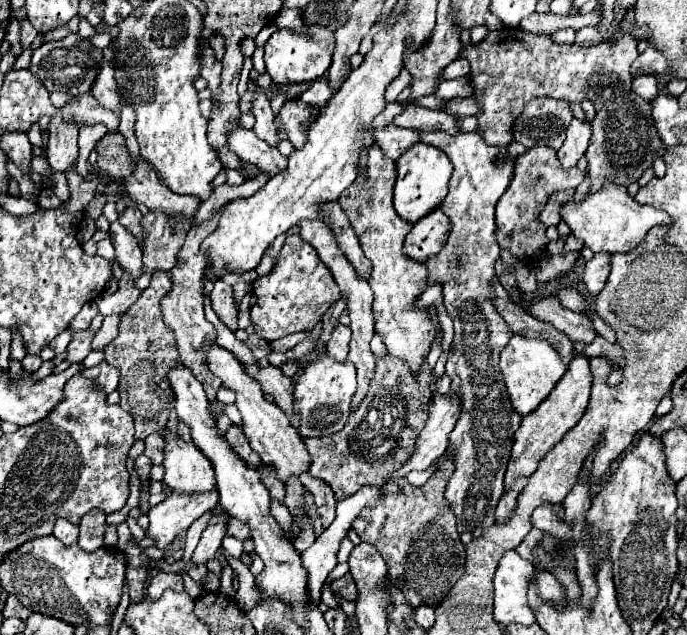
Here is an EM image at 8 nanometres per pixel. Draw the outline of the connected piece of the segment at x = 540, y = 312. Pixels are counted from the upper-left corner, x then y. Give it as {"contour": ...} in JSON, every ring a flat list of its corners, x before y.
{"contour":[[540,298,536,300,532,306,530,306,530,314,542,322,550,322,554,328,558,328,560,332,564,332,572,342,584,342,584,344,590,344,594,338,596,338,596,328,592,326,592,318,586,316,586,314,576,314,568,308,564,308,556,298]]}

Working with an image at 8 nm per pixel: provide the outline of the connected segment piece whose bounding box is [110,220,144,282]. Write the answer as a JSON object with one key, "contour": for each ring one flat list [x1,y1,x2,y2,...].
{"contour":[[118,220,110,224,110,240,116,248,116,262,130,276,130,282,136,282,142,276,142,250,136,238,122,226]]}

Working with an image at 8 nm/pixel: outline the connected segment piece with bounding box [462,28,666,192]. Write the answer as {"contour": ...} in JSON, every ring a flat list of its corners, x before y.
{"contour":[[502,28,496,32,490,32,486,40,480,44,470,44,464,48,464,58,470,60,472,72,470,82,474,88,474,98,482,104,482,112,476,116,482,138,492,146,508,146,512,142,512,122,520,116,520,110,524,110,526,102,530,102,536,96,550,96,550,98,562,98,570,102,582,102,592,100,596,102,596,118,592,122,592,138,590,146,586,150,588,158,588,172,590,172,590,192,600,190,604,184,618,184,618,186,630,186,632,182,638,182,640,176,652,168,654,158,662,158,666,152,666,146,660,140,660,134,654,126,652,118,652,102,634,96,630,92,630,64,636,60,636,40,628,34,618,36,616,44,600,44,600,46,581,47,576,44,560,46,550,40,550,36,536,36,530,32,524,32,520,28]]}

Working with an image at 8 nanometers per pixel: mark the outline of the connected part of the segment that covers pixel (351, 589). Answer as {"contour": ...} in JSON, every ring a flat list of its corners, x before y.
{"contour":[[350,572,344,574,342,578,334,580,332,586,330,586,330,590,334,594,340,594,344,600,356,600,358,598,358,590,356,590,356,584,354,584,354,578,352,578]]}

